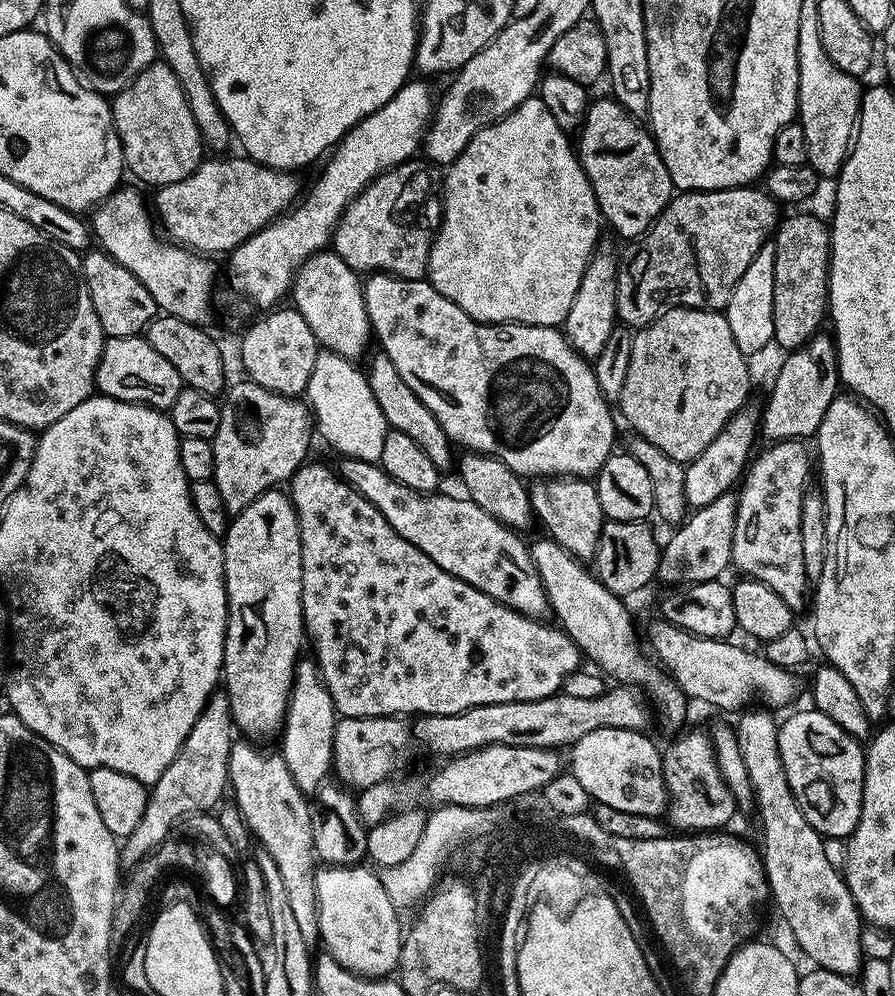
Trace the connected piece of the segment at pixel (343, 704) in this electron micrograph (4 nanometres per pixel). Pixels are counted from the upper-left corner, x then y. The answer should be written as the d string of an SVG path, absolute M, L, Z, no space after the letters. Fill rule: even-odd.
M312 463L301 464L290 481L302 542L304 630L341 717L449 716L474 706L541 700L563 689L566 678L578 671L582 661L579 646L563 628L529 620L442 570L438 562L398 535L380 511L333 469Z

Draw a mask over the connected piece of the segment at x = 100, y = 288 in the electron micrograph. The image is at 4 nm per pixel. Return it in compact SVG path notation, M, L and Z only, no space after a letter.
M89 250L83 253L82 274L90 290L90 302L94 302L94 314L98 314L105 337L139 337L150 321L156 319L158 309L154 298L150 298L150 290L146 290L146 286L142 286L142 282L138 282L138 278L134 278L126 266L122 266L107 252Z

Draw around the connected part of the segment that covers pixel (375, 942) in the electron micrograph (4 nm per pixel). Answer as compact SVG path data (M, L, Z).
M324 866L317 871L316 874L316 909L318 910L318 922L320 923L320 940L325 944L327 955L333 956L335 960L341 964L342 967L348 968L351 972L358 976L366 976L369 978L384 978L389 974L397 971L400 963L400 945L402 943L402 927L400 928L400 920L398 909L392 904L390 898L387 897L386 890L383 889L382 882L379 875L371 867L353 866L351 868L338 868L335 866Z

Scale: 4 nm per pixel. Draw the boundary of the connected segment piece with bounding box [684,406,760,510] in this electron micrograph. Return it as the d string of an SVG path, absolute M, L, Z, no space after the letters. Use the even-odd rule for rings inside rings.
M745 406L732 416L730 422L718 434L717 438L706 446L698 458L691 460L685 467L684 477L686 500L691 509L701 508L729 492L743 477L752 458L750 454L755 440L758 440L760 414L752 406Z

